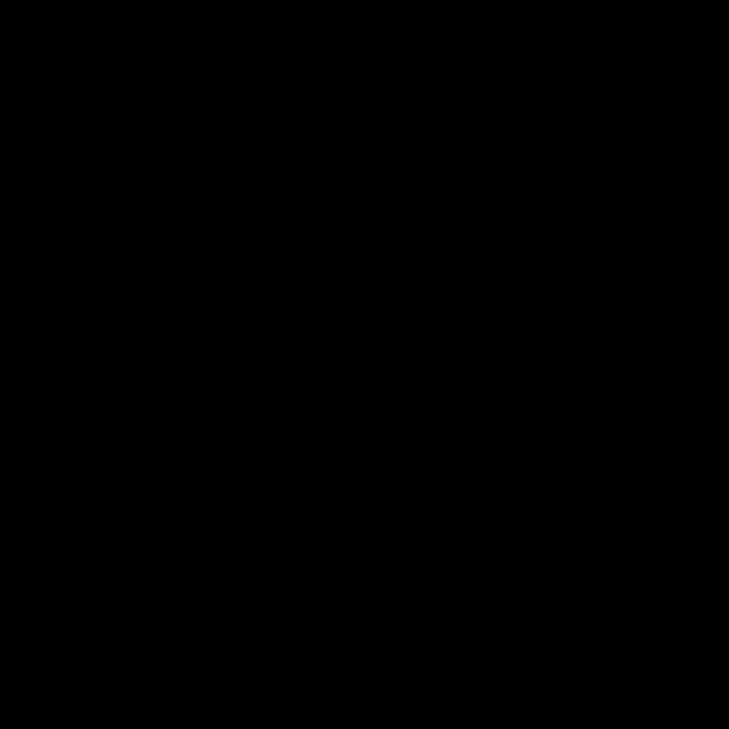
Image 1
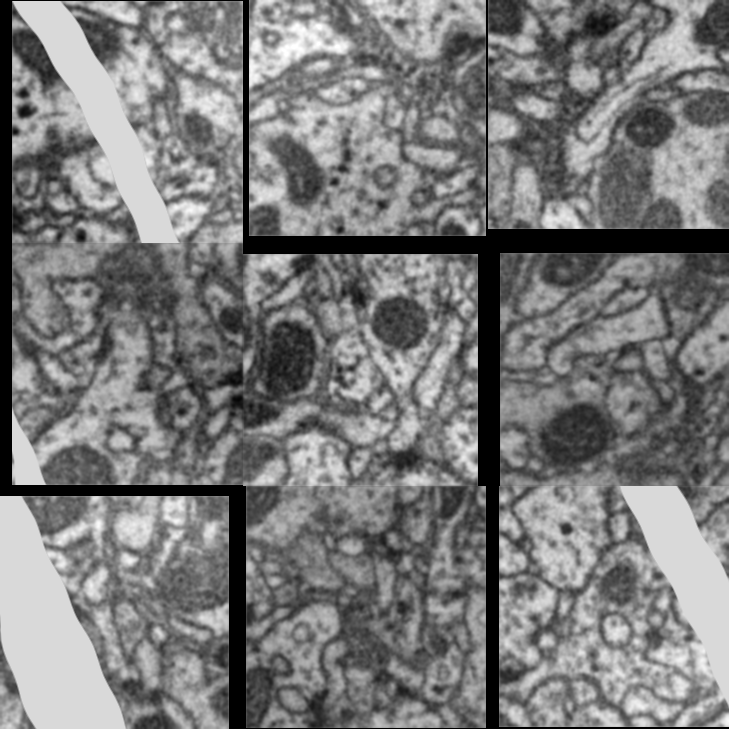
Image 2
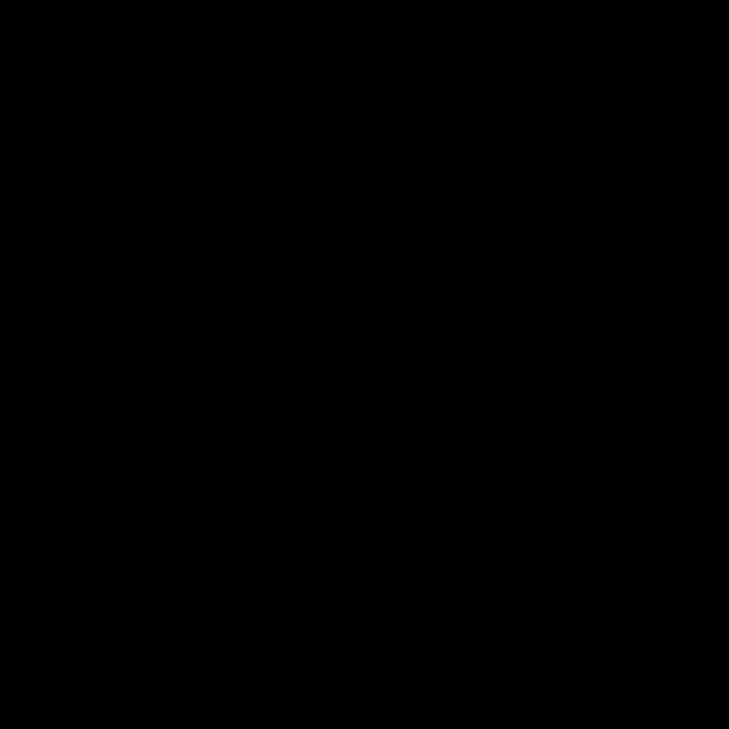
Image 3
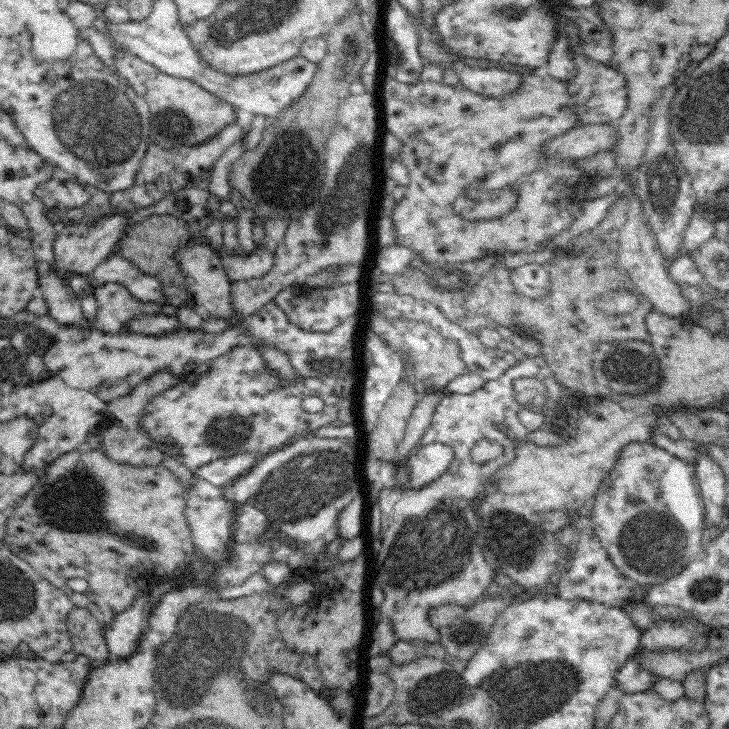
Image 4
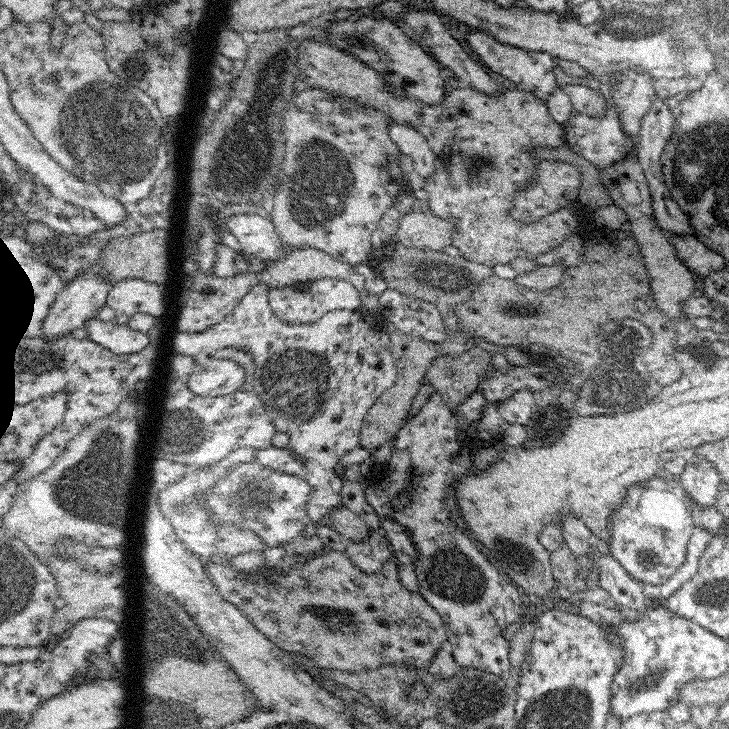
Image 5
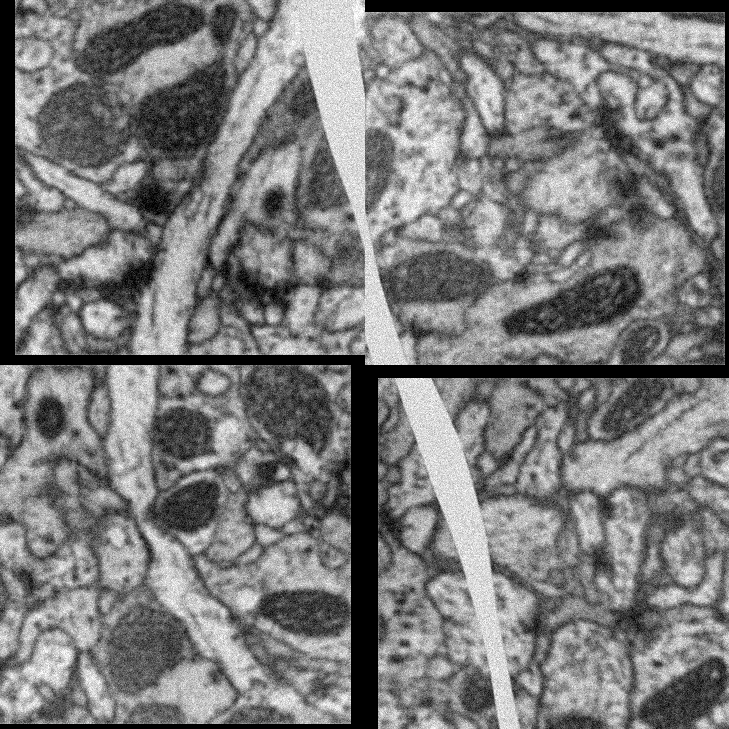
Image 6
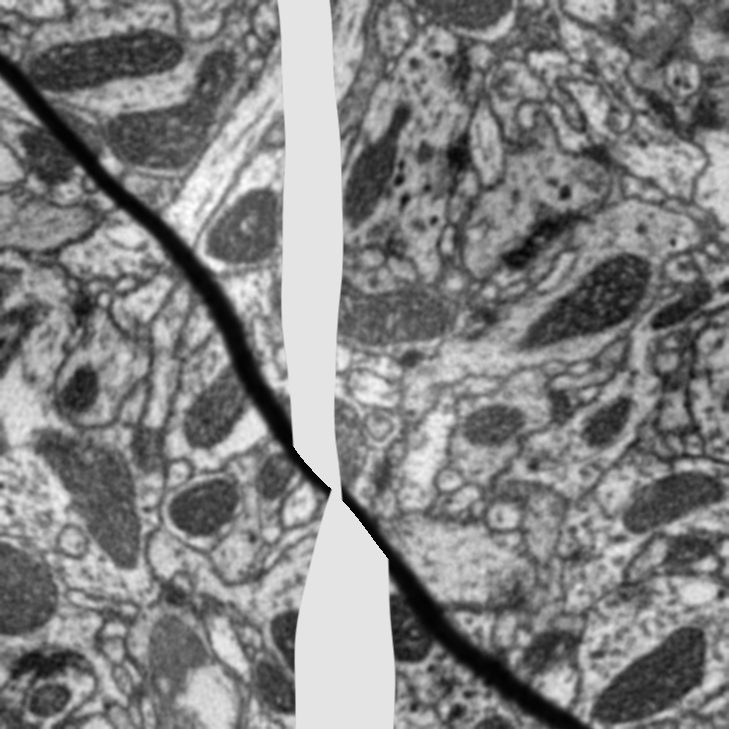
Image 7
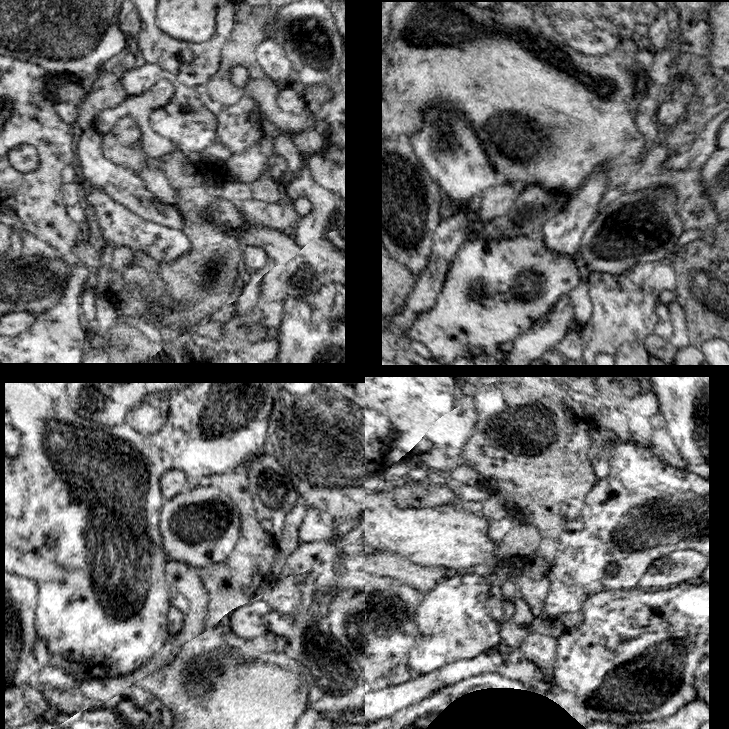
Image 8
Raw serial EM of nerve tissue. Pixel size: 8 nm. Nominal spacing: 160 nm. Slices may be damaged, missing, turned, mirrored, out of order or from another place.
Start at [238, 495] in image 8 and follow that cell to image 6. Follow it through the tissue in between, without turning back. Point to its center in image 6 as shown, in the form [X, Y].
[235, 536]

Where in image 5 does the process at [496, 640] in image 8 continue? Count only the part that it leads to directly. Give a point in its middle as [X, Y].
[469, 593]

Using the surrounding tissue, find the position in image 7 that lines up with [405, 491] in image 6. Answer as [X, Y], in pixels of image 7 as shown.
[410, 502]

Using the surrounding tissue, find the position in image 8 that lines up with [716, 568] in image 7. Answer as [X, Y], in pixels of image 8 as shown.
[697, 582]

